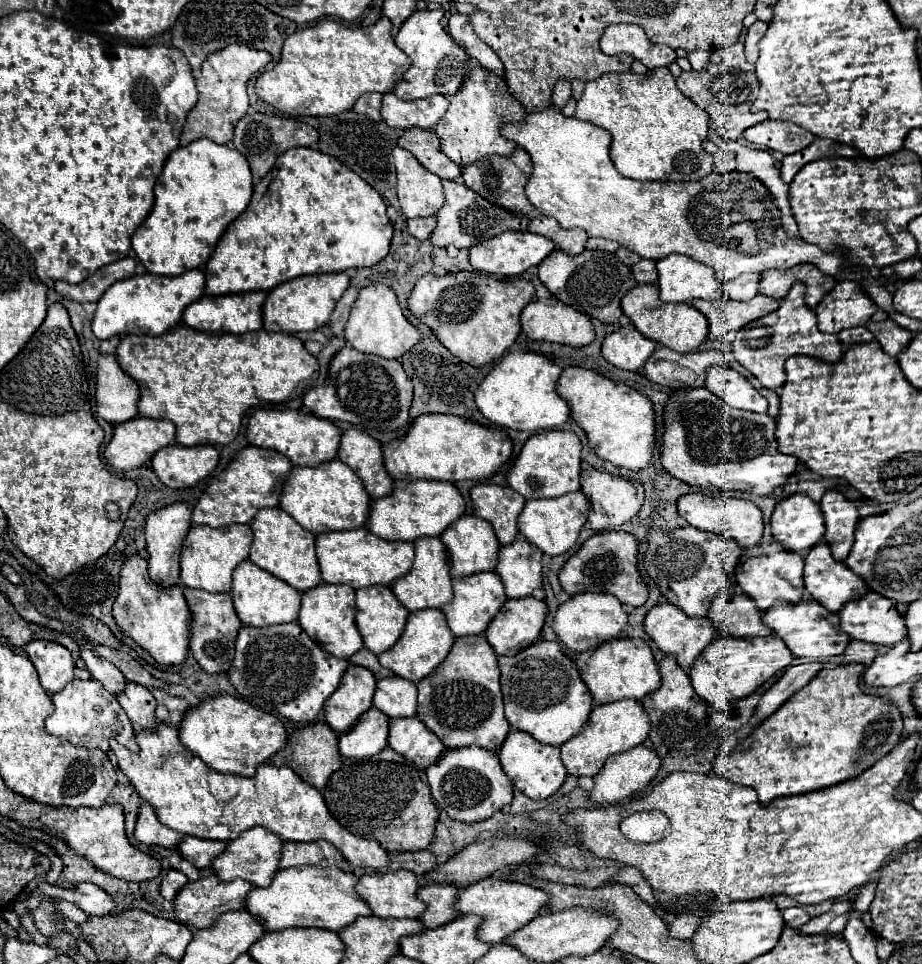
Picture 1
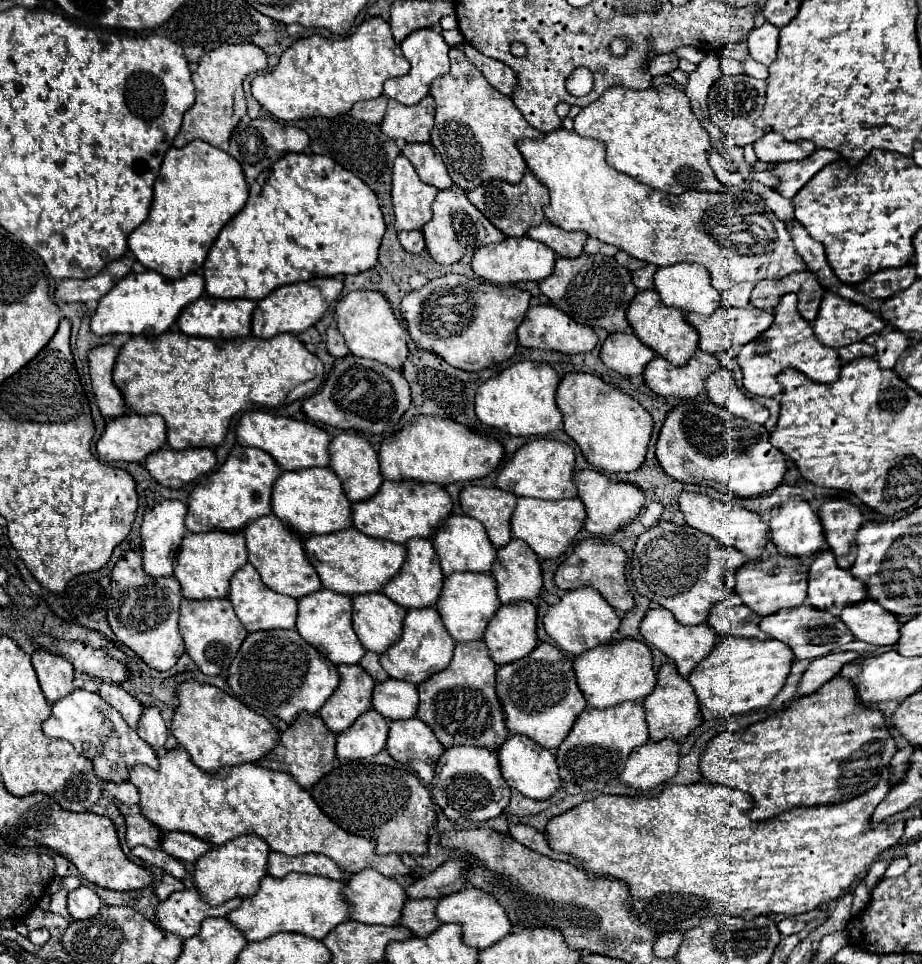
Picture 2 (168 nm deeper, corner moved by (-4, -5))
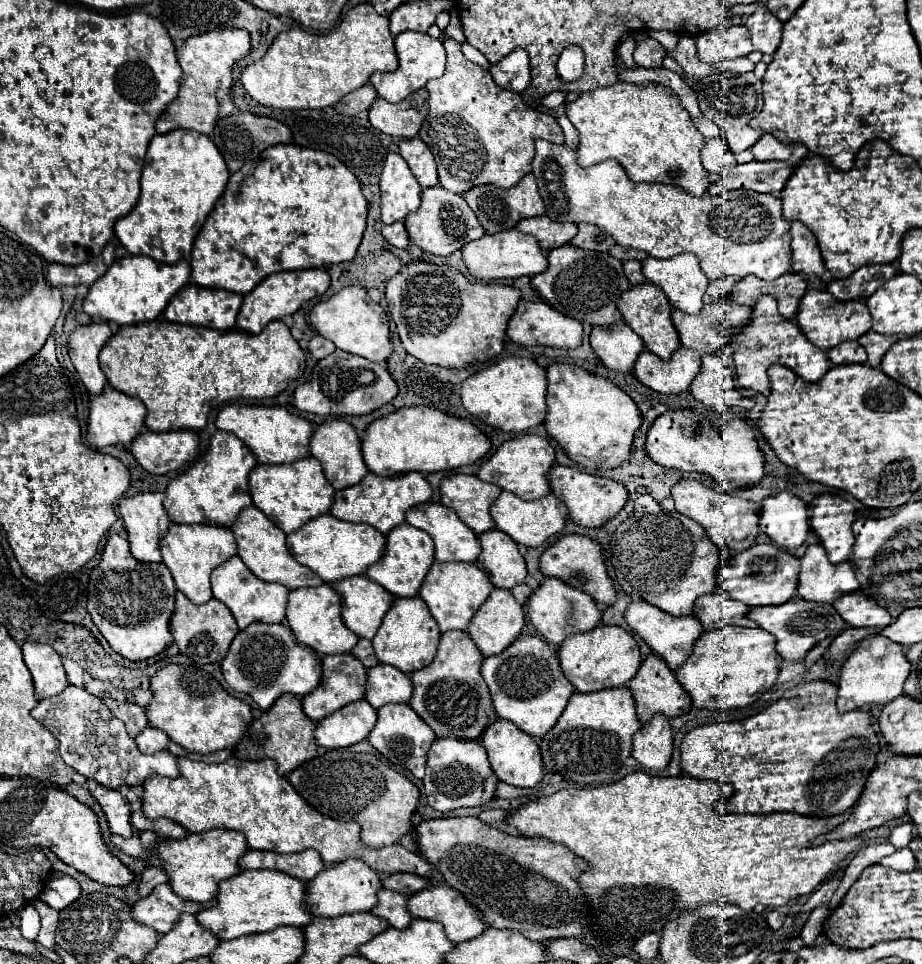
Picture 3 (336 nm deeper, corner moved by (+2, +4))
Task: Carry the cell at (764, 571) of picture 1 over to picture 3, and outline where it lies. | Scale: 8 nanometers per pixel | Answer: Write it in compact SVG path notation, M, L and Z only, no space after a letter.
M754 544L750 550L736 554L718 574L718 584L734 598L748 606L774 606L788 602L796 594L798 558L790 556L776 544Z

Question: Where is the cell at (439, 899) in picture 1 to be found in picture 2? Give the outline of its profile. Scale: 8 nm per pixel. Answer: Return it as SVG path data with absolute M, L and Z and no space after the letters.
M408 899L408 903L404 903L404 917L400 917L400 923L416 937L428 937L442 925L436 917L436 907L438 899Z

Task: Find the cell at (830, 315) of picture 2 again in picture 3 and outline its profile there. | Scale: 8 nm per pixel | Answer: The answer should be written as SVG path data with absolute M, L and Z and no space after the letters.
M808 290L804 298L800 300L798 312L794 316L794 322L798 328L802 328L804 336L820 350L828 352L834 346L846 342L846 340L856 340L866 330L870 330L870 312L866 310L866 304L862 300L850 300L850 302L836 302L828 292L820 290Z

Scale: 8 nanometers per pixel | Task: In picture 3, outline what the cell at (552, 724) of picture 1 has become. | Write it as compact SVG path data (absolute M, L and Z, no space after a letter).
M526 632L498 656L484 658L482 676L488 684L498 718L514 722L522 732L534 738L542 738L556 724L568 698L574 694L574 686L558 666L558 652L546 640Z

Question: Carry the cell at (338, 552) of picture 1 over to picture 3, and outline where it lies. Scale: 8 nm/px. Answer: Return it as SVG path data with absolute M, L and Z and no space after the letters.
M322 514L308 520L302 528L290 532L286 542L294 558L316 572L324 582L336 582L338 578L364 574L366 568L382 556L386 544L384 536L368 524L350 524L334 518L332 514Z

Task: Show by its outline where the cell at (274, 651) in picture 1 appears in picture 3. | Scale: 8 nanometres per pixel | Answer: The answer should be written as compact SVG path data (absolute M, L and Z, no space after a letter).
M250 624L246 630L238 632L226 658L222 660L222 672L226 684L234 692L248 694L260 706L260 710L268 710L274 700L286 692L298 698L310 694L322 676L320 658L316 652L298 644L290 632L290 626L286 624Z

